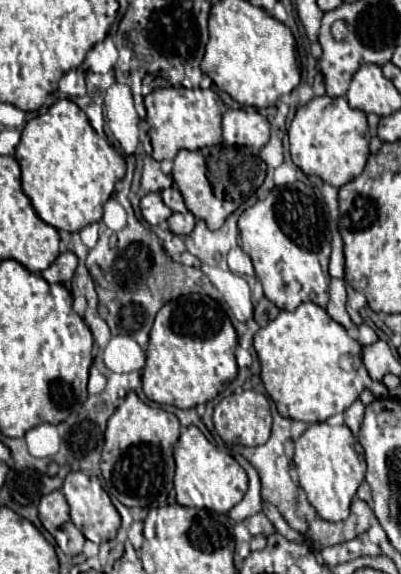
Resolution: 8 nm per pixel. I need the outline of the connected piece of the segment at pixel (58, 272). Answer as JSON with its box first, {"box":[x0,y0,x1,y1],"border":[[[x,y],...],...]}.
{"box":[41,252,77,284],"border":[[[63,252],[57,256],[57,260],[41,274],[49,284],[53,282],[69,282],[77,268],[77,256],[73,252]]]}

